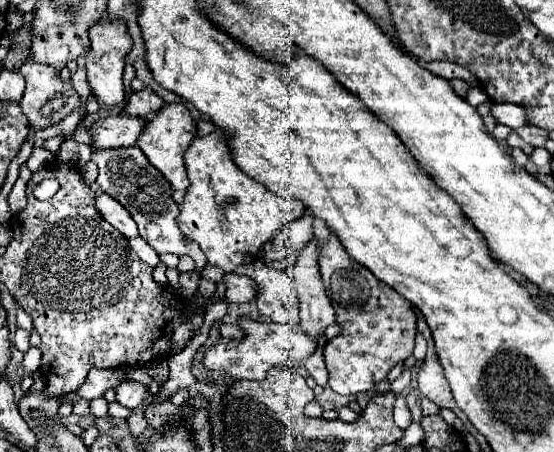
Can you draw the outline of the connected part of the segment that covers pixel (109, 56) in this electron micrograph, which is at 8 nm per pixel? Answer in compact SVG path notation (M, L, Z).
M101 18L97 24L89 28L89 40L91 46L85 54L87 58L87 82L91 90L95 92L99 104L103 108L121 104L125 98L125 88L123 88L123 70L125 70L125 56L129 54L133 40L127 34L127 26L123 20L113 20L113 18Z

